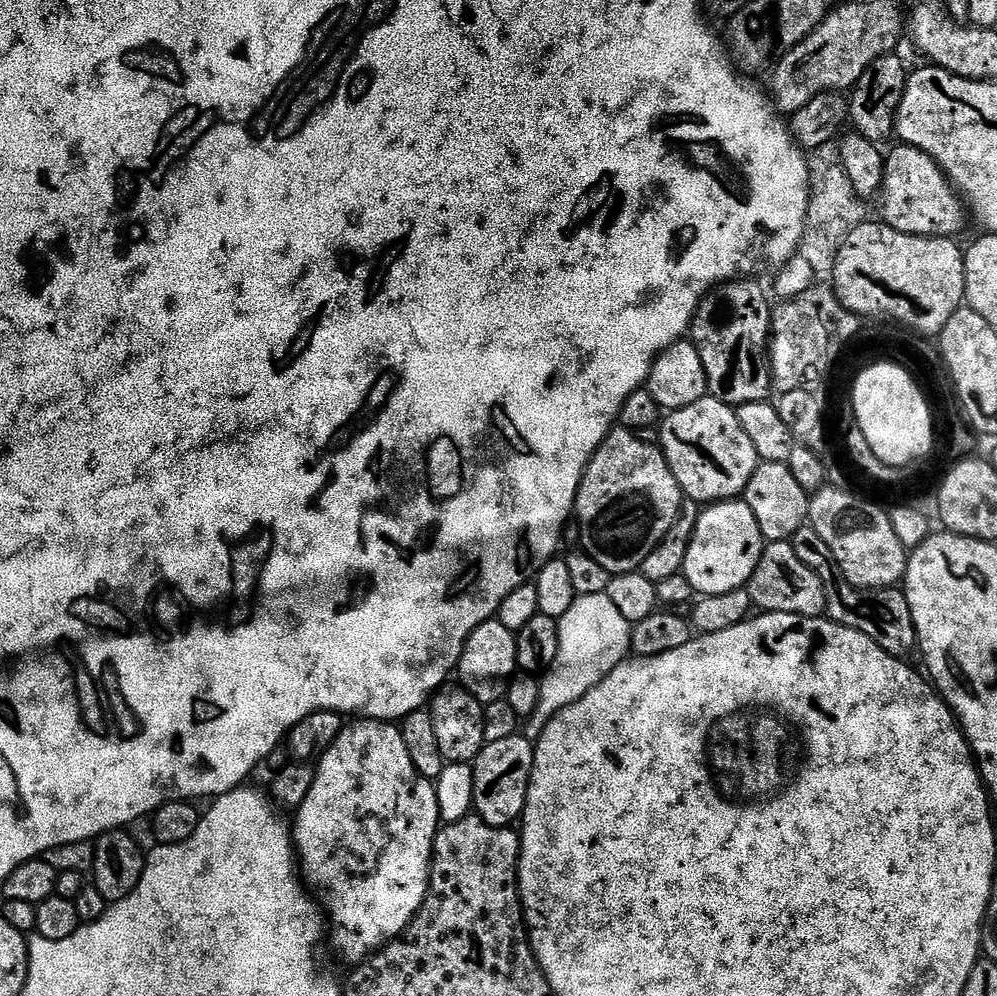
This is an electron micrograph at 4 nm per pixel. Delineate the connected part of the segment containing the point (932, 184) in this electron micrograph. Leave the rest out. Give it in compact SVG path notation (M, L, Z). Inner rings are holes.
M901 143L899 147L892 153L889 151L884 162L883 223L911 236L958 237L964 228L966 204L952 181L933 160L926 159L922 150L905 143Z

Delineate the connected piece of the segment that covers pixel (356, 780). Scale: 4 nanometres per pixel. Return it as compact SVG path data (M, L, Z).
M363 718L344 726L333 744L326 750L324 757L316 764L310 794L306 794L306 802L294 813L296 832L294 828L294 852L298 857L298 868L302 873L305 885L314 893L315 899L324 903L328 911L328 920L332 923L332 948L351 966L359 966L373 954L392 943L393 940L404 935L412 919L420 912L424 899L428 897L428 885L432 879L432 847L436 841L436 834L442 827L436 786L433 781L418 774L414 762L410 762L410 754L406 751L406 742L402 738L400 728L395 723L383 720L365 720Z

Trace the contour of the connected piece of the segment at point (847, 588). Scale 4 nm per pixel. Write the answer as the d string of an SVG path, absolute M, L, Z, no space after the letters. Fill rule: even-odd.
M811 526L800 528L790 543L798 554L799 560L805 566L810 566L810 570L814 570L814 574L818 574L818 578L822 582L828 603L827 619L833 620L835 624L840 624L844 628L853 628L866 634L866 638L870 638L870 642L878 645L878 647L884 644L884 647L881 648L882 651L885 648L896 648L896 632L892 632L892 628L888 628L888 632L884 632L884 620L888 620L888 616L884 616L884 612L881 611L884 604L880 602L871 604L864 597L867 595L861 594L852 585L846 583L843 576L840 575L840 569L837 568L826 542L822 542L822 538L818 538L818 534Z

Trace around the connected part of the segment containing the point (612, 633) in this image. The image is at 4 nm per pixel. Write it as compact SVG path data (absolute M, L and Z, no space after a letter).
M607 594L577 596L570 610L558 623L558 658L551 668L543 673L538 710L526 724L527 735L532 738L542 734L554 714L578 702L578 698L598 686L602 678L606 678L606 674L610 674L618 665L624 663L632 647L633 625L628 624L626 618L622 618L622 613L616 609L614 602L610 602Z

